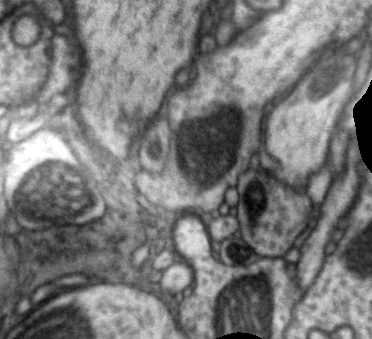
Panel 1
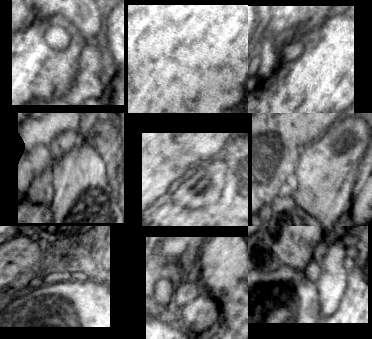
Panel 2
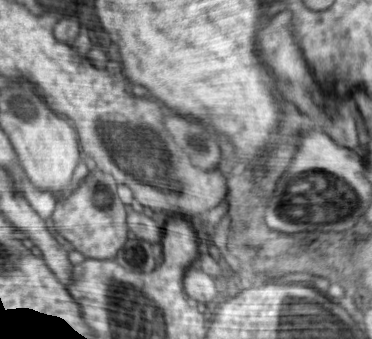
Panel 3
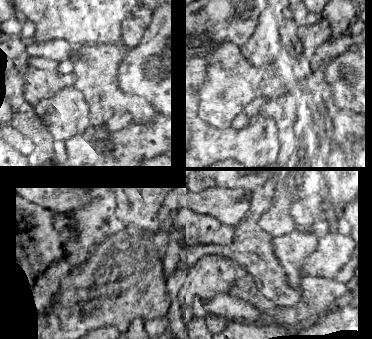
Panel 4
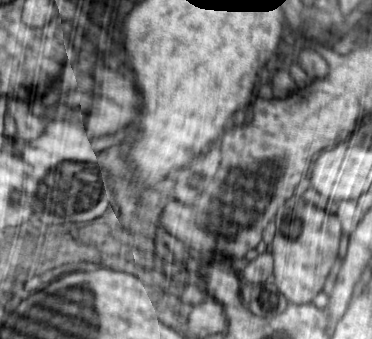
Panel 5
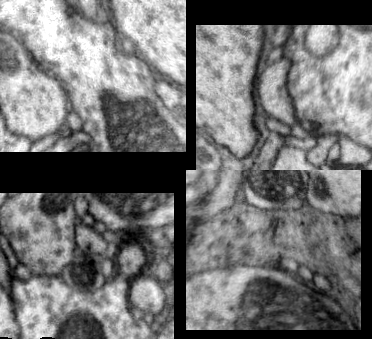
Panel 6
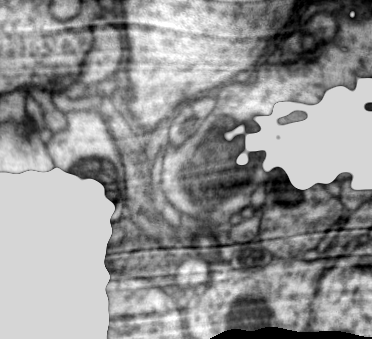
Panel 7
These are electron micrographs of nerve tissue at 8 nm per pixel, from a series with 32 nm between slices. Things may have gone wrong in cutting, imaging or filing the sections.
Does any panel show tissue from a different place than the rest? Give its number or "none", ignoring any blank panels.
4

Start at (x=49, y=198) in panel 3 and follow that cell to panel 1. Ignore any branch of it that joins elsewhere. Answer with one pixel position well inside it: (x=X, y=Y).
(x=317, y=184)

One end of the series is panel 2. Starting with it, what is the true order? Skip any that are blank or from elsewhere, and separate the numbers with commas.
2, 1, 3, 5, 6, 7

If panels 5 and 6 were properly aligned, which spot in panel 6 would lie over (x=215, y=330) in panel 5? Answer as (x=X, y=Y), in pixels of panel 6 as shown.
(x=142, y=306)

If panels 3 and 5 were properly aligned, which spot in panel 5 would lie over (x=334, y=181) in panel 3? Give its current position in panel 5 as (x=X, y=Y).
(x=55, y=174)

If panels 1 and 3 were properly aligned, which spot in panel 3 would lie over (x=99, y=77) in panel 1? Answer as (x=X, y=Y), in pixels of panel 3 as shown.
(x=247, y=71)

